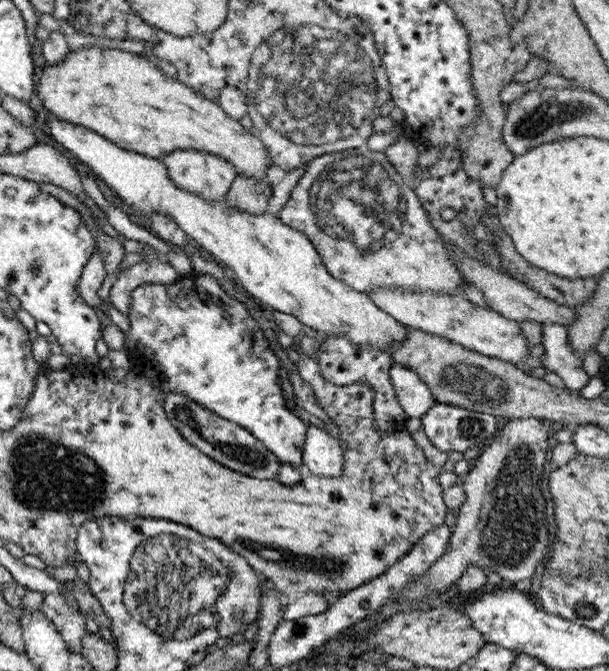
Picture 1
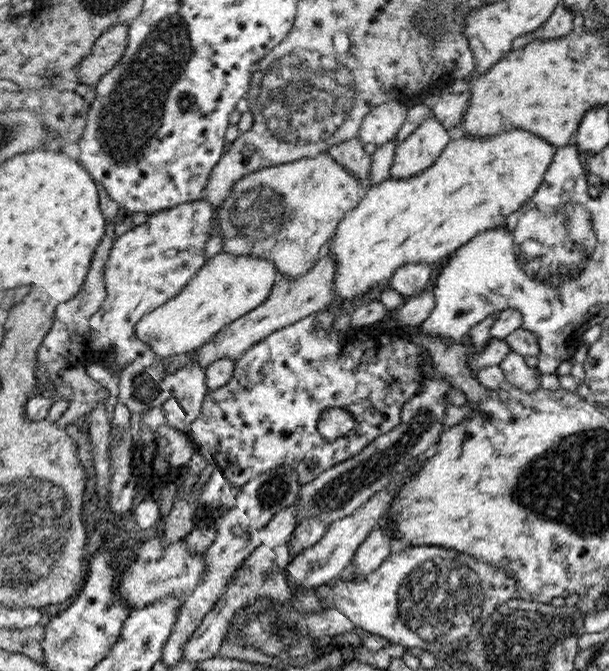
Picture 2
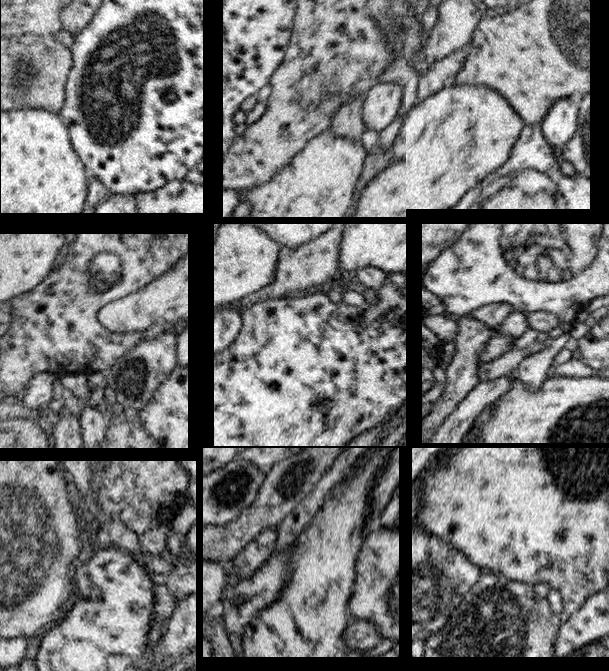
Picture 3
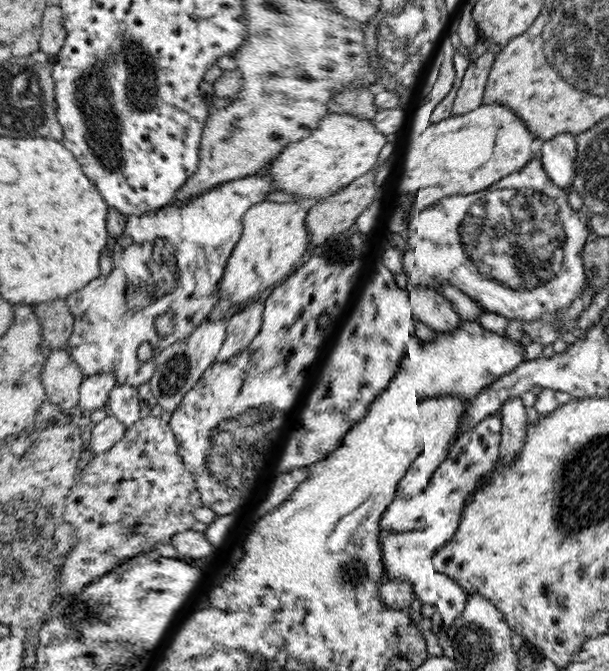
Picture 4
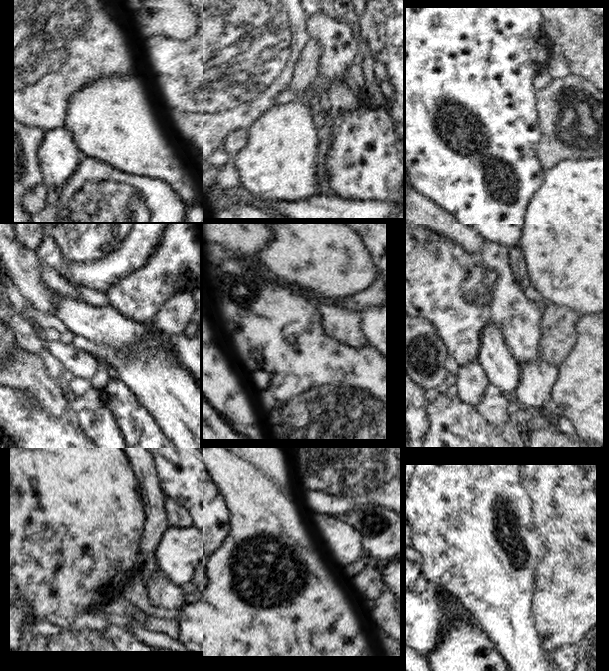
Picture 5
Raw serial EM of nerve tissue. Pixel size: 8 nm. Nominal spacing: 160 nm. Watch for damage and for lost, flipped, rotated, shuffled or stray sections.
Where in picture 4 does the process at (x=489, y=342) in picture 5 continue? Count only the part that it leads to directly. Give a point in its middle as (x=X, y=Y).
(x=94, y=393)

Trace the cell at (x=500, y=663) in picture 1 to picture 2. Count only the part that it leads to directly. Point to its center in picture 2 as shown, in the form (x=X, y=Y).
(x=141, y=644)

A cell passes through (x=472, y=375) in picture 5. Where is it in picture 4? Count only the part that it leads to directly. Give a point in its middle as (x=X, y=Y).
(x=126, y=403)

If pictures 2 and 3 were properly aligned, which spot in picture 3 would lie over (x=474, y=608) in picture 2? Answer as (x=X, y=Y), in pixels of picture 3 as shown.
(x=457, y=599)

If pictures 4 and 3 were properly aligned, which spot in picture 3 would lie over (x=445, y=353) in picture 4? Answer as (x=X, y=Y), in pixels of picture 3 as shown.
(x=476, y=345)

